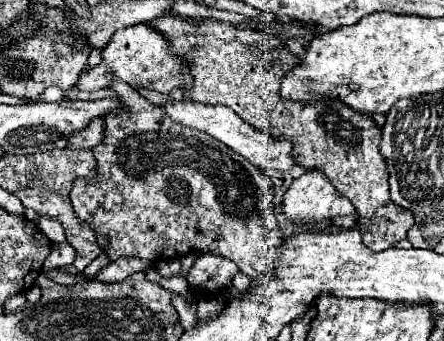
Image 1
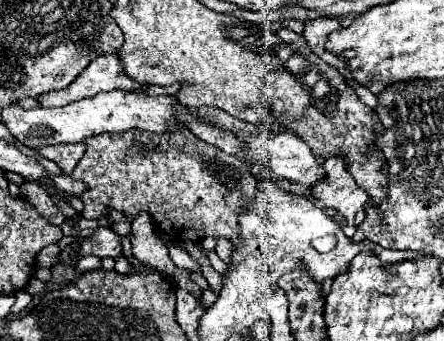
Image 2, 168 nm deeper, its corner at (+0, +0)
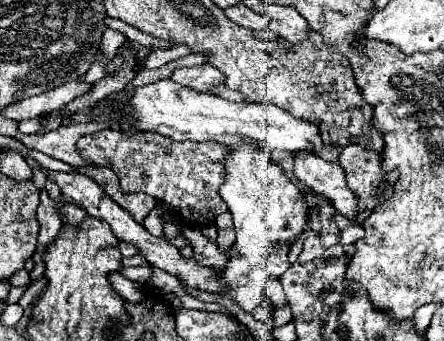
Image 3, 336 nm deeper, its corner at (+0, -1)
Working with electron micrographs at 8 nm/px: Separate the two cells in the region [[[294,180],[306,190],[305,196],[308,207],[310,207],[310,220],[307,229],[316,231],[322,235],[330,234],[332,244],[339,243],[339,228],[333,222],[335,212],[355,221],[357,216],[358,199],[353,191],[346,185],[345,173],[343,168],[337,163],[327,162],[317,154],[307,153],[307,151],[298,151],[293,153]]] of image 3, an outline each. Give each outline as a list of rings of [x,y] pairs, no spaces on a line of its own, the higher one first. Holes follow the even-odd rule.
[[[298,151],[292,155],[294,180],[304,190],[329,200],[336,212],[355,221],[358,199],[346,185],[343,168],[307,151]]]
[[[306,191],[305,196],[311,213],[307,229],[322,235],[325,235],[324,232],[326,232],[326,234],[330,234],[332,244],[339,243],[340,232],[335,222],[333,222],[336,211],[332,207],[332,203],[322,196],[315,195],[313,192]]]

